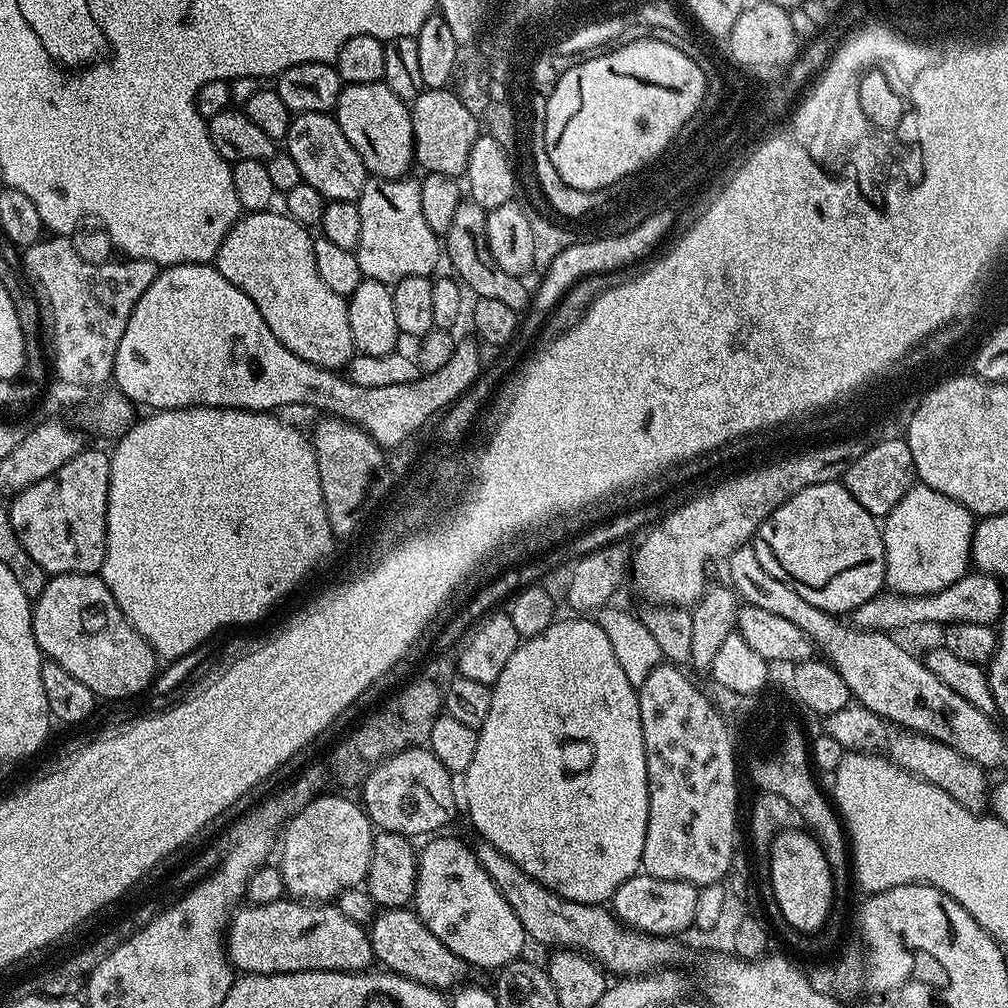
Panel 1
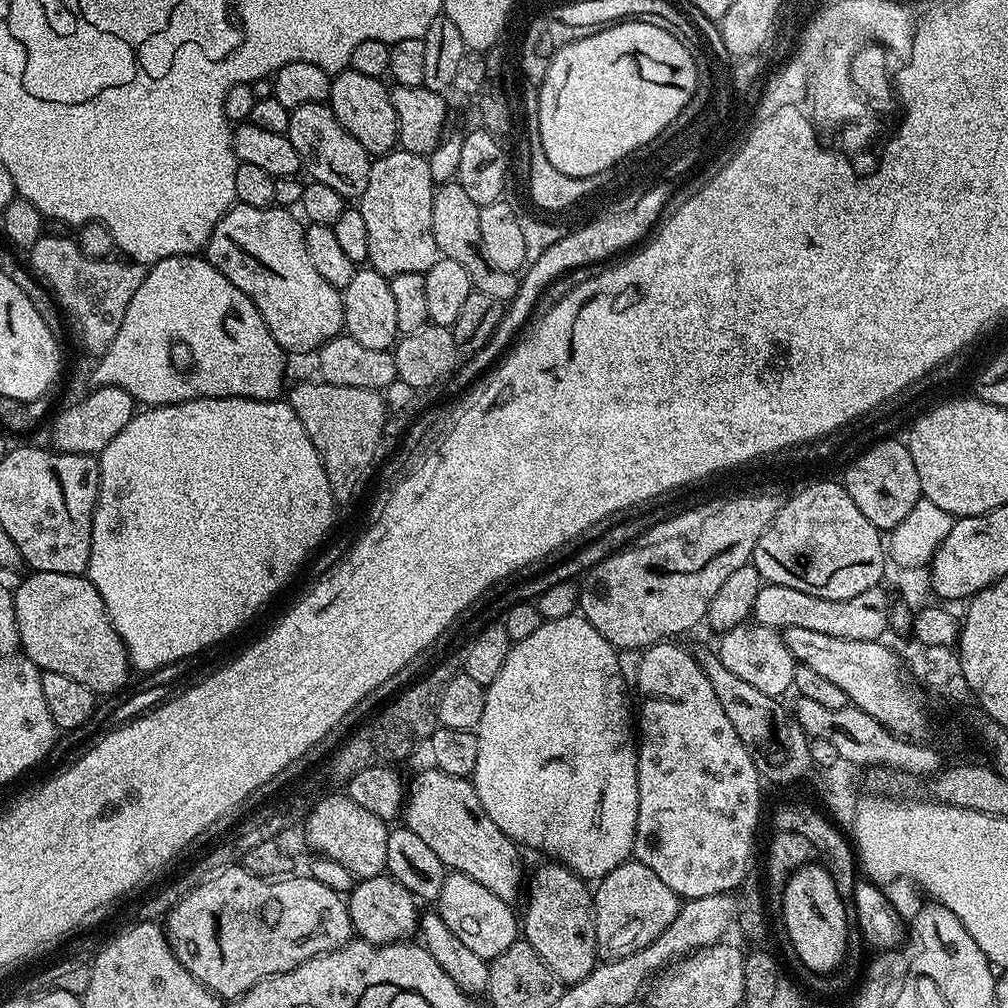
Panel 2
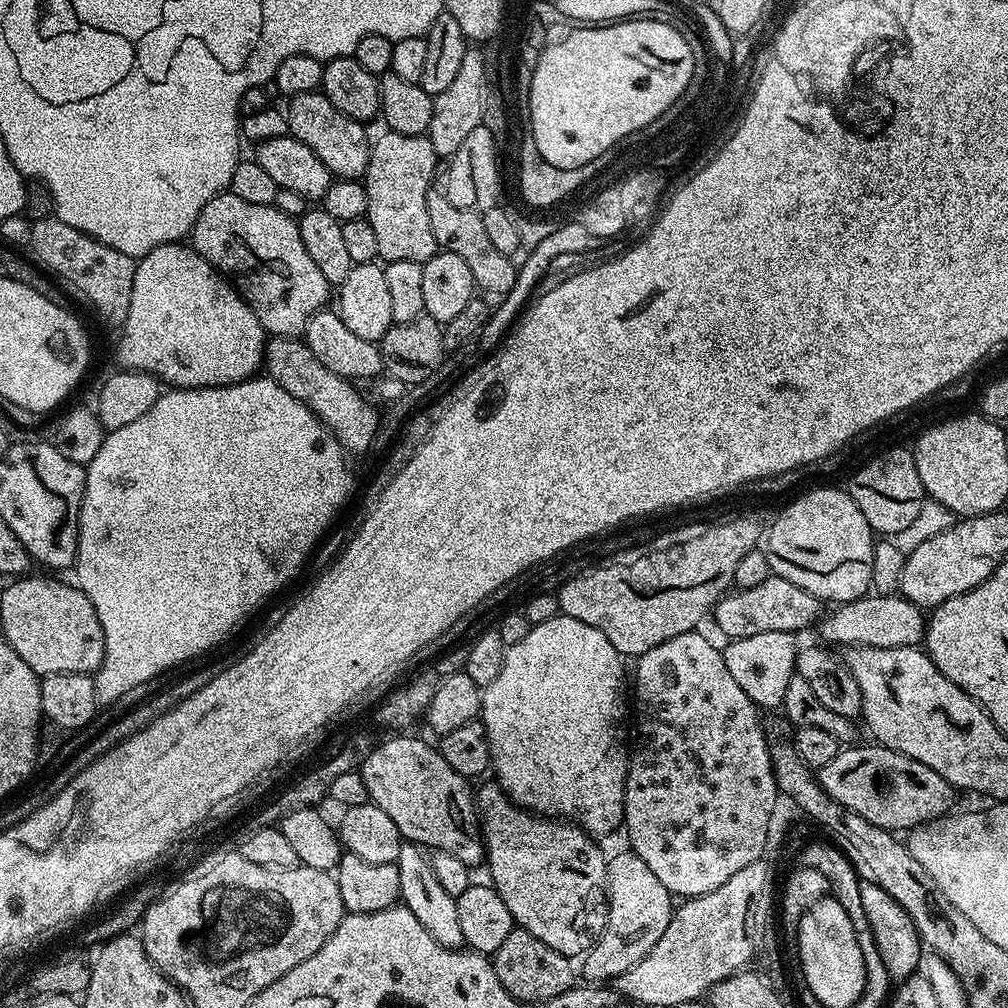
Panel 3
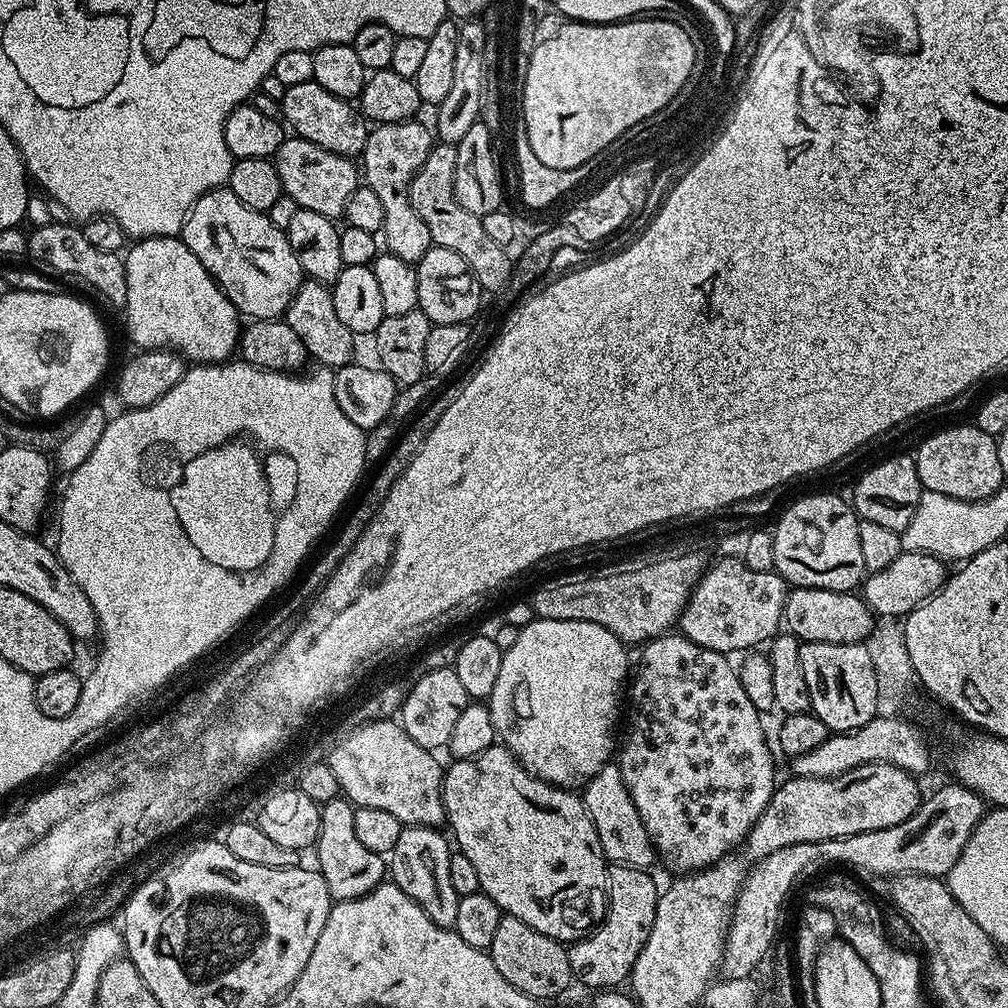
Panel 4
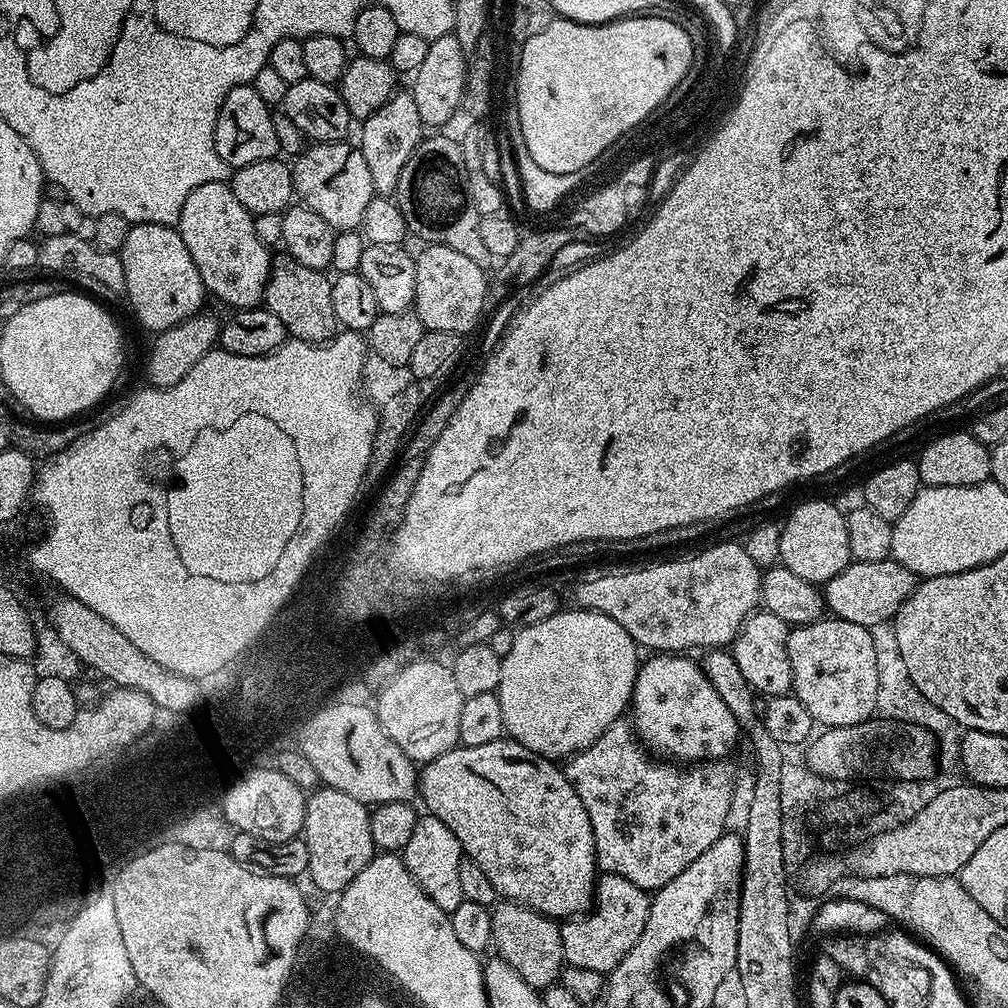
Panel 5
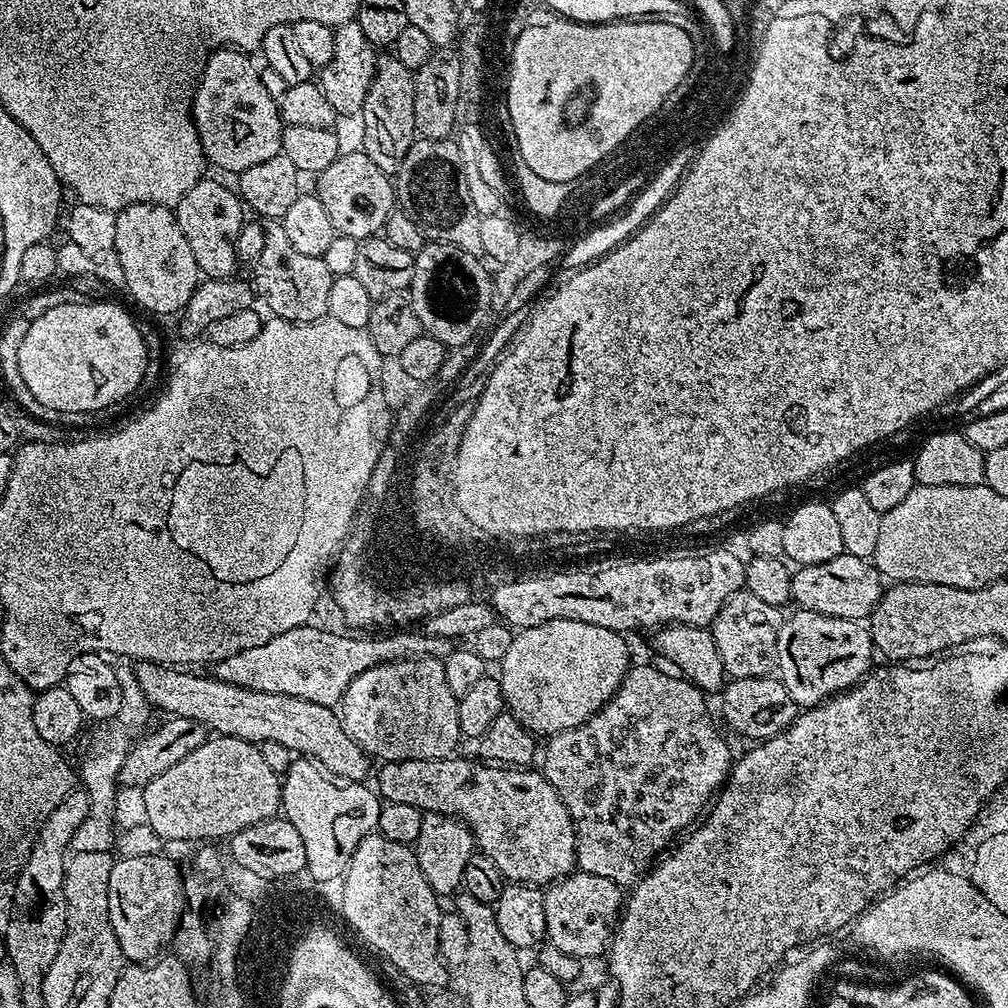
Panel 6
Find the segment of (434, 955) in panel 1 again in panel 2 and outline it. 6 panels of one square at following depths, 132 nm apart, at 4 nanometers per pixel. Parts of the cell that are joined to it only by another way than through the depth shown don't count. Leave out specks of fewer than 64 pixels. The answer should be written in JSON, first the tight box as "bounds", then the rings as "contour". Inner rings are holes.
{"bounds":[346,874,418,944],"contour":[[[381,874],[365,880],[357,879],[355,888],[347,893],[346,903],[353,933],[371,944],[398,944],[415,937],[418,932],[418,901],[392,876]]]}

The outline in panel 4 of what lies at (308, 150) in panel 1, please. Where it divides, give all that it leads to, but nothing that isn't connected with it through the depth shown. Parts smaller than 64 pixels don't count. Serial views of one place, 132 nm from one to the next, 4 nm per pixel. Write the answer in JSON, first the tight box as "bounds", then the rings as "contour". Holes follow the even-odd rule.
{"bounds":[280,80,370,158],"contour":[[[316,80],[286,88],[280,106],[283,123],[289,129],[292,127],[291,131],[306,142],[314,142],[314,146],[322,146],[322,150],[349,158],[359,157],[363,153],[370,131],[365,117],[349,101],[330,94],[330,90],[322,90]]]}

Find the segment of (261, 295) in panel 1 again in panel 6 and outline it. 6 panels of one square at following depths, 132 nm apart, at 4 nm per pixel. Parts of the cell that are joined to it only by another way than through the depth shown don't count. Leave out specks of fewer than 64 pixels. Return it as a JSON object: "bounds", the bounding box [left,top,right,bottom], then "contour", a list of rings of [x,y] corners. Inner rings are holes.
{"bounds":[174,178,246,280],"contour":[[[202,178],[176,203],[174,209],[178,226],[198,262],[201,273],[209,280],[227,280],[238,268],[236,258],[236,239],[238,230],[244,225],[246,208],[239,195],[216,180]],[[245,212],[245,213],[244,213]]]}

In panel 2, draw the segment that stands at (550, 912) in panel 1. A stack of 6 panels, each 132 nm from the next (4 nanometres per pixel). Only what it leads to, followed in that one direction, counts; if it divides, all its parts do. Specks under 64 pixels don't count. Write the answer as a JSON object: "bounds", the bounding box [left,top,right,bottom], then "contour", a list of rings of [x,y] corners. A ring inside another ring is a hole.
{"bounds":[402,766,526,905],"contour":[[[428,766],[407,785],[402,820],[407,828],[418,834],[418,838],[425,840],[434,854],[438,854],[445,869],[474,878],[474,882],[486,886],[490,894],[498,894],[498,898],[507,904],[515,905],[521,899],[526,884],[526,868],[524,872],[520,865],[521,849],[515,840],[502,834],[502,830],[494,826],[490,814],[482,810],[482,802],[478,802],[471,779]]]}

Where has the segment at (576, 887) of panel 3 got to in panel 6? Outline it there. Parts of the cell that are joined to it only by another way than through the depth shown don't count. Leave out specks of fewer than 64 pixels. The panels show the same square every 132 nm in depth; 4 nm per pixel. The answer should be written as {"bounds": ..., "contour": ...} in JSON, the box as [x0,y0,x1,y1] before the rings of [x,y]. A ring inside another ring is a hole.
{"bounds":[375,759,576,886],"contour":[[[456,759],[381,763],[375,787],[387,803],[406,802],[406,806],[419,808],[423,813],[437,812],[464,821],[472,831],[475,847],[498,866],[505,881],[547,886],[571,876],[576,868],[576,831],[562,798],[558,798],[558,790],[550,786],[543,771],[536,769],[535,772],[532,766],[501,766],[496,762],[479,764],[476,760]]]}

